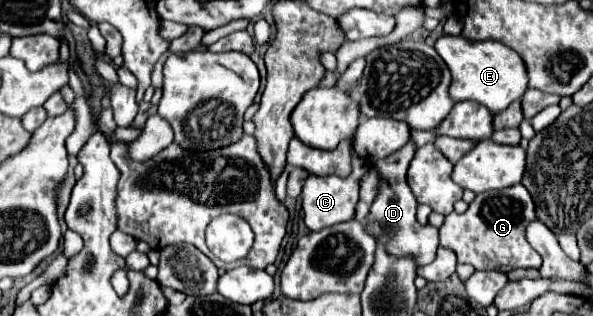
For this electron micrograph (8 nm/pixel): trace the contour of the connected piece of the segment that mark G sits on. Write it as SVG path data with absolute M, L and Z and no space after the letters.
M520 183L502 191L484 191L476 195L476 199L468 205L466 213L458 215L452 211L450 215L446 215L446 221L440 227L440 245L452 249L458 255L458 263L470 263L480 271L510 273L514 269L540 267L542 257L526 241L526 223L530 223L530 219L538 219L534 211L534 201L530 199L530 193L526 191L526 187L522 187Z

